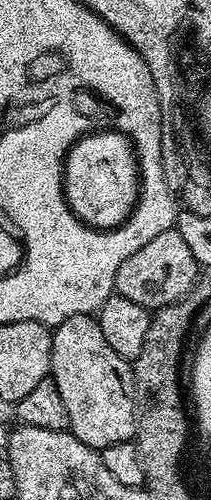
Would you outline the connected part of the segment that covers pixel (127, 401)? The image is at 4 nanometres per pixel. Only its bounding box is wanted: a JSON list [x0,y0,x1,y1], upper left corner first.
[49,314,137,452]

